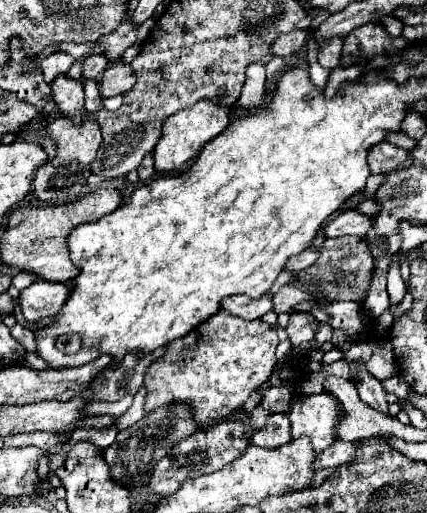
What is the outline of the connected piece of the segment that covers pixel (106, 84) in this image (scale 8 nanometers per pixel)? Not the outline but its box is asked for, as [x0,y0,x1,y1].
[98,62,134,98]

